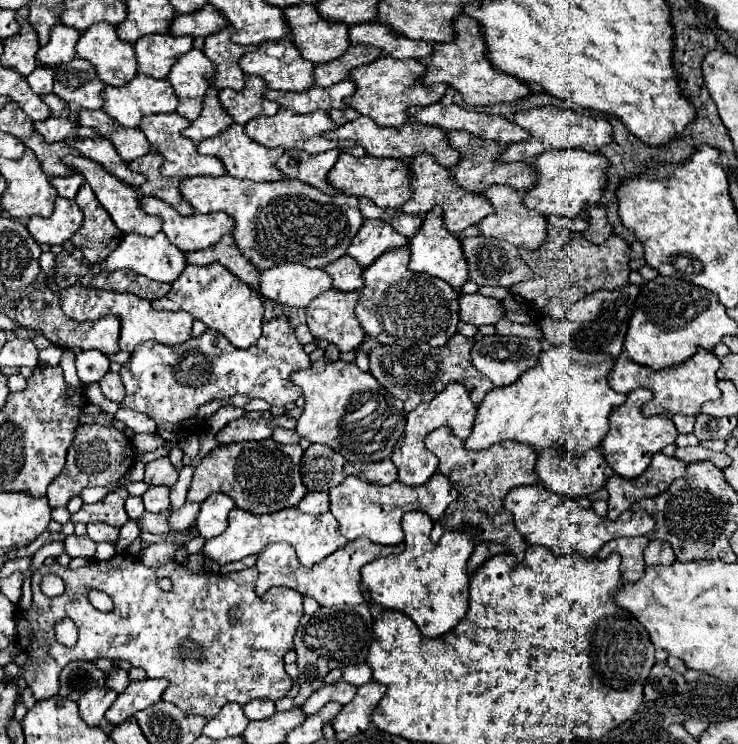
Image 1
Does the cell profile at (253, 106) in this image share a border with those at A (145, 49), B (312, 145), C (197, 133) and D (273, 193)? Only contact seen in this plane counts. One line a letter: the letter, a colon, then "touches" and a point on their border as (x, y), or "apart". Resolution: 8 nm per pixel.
A: apart
B: touches (252, 118)
C: touches (224, 108)
D: apart

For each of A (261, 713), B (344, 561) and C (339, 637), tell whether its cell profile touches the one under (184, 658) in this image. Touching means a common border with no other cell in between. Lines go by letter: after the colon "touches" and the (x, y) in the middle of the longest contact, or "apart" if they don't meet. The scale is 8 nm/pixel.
A: touches (259, 698)
B: touches (273, 587)
C: touches (296, 630)

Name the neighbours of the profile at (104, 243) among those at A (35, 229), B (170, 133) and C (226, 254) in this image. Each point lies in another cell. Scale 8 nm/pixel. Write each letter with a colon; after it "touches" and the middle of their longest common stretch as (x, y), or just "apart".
A: touches (82, 217)
B: apart
C: apart

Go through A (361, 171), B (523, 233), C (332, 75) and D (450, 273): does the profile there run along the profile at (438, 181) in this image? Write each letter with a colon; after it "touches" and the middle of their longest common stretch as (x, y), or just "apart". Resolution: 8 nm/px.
A: touches (407, 184)
B: touches (490, 205)
C: apart
D: touches (442, 218)

